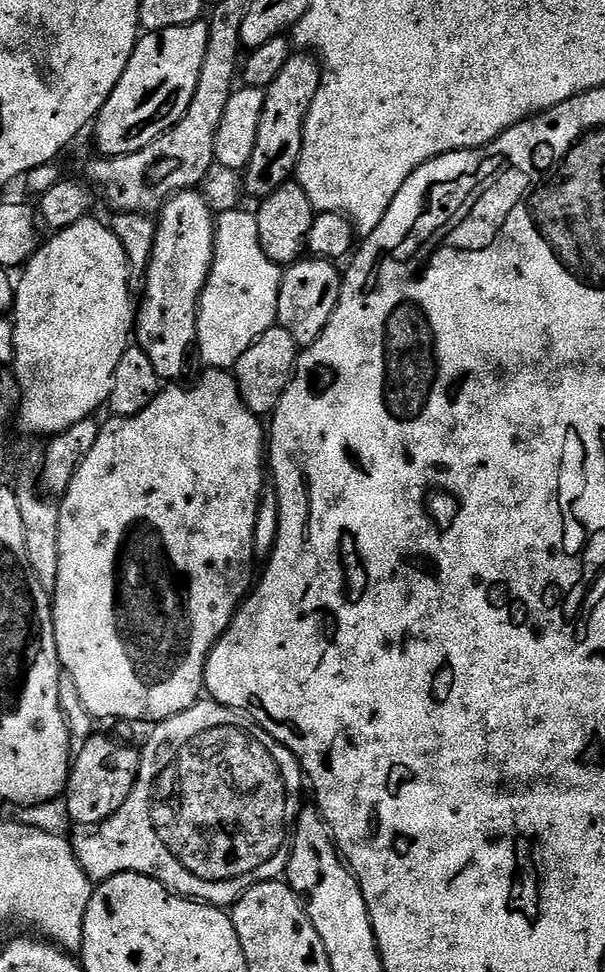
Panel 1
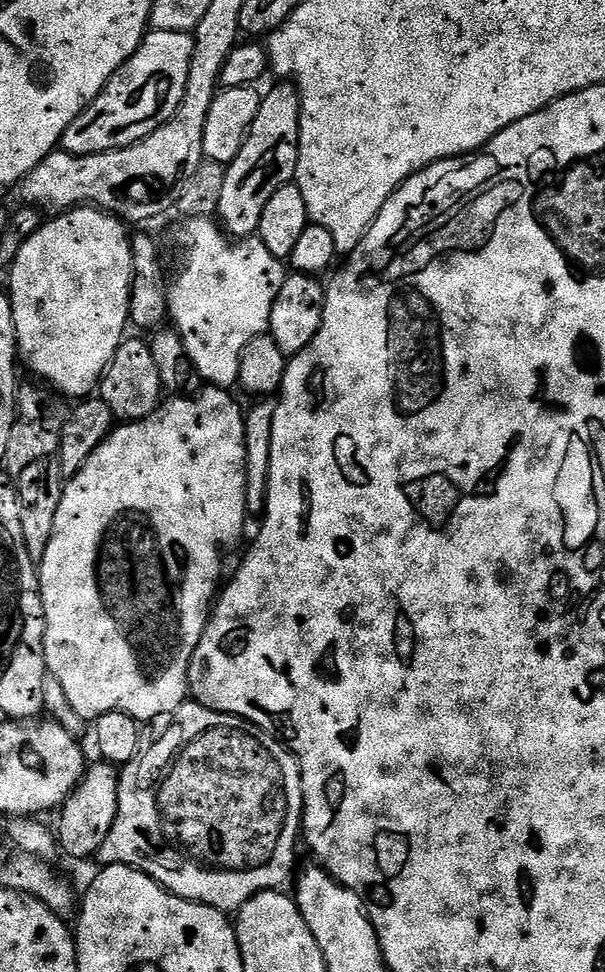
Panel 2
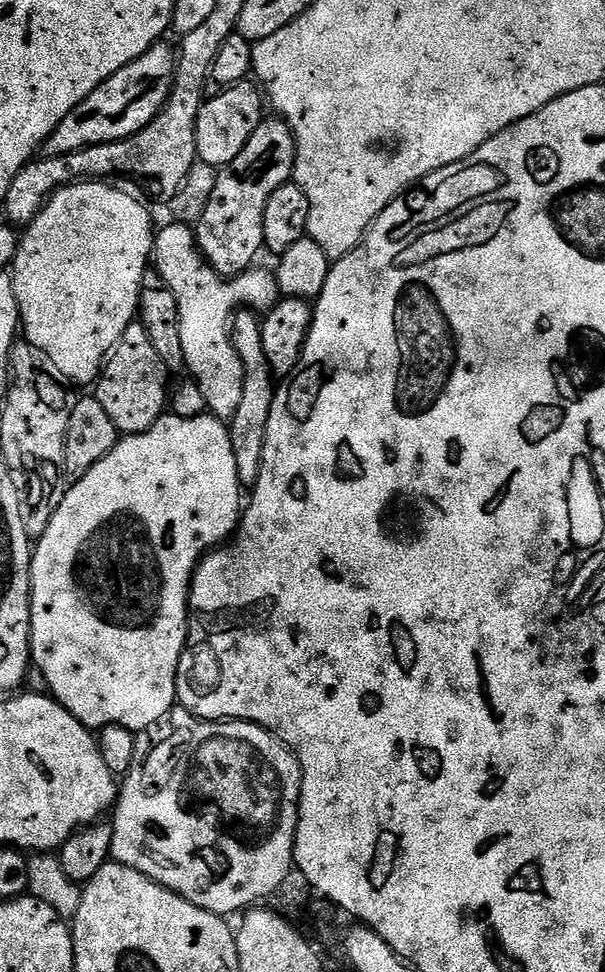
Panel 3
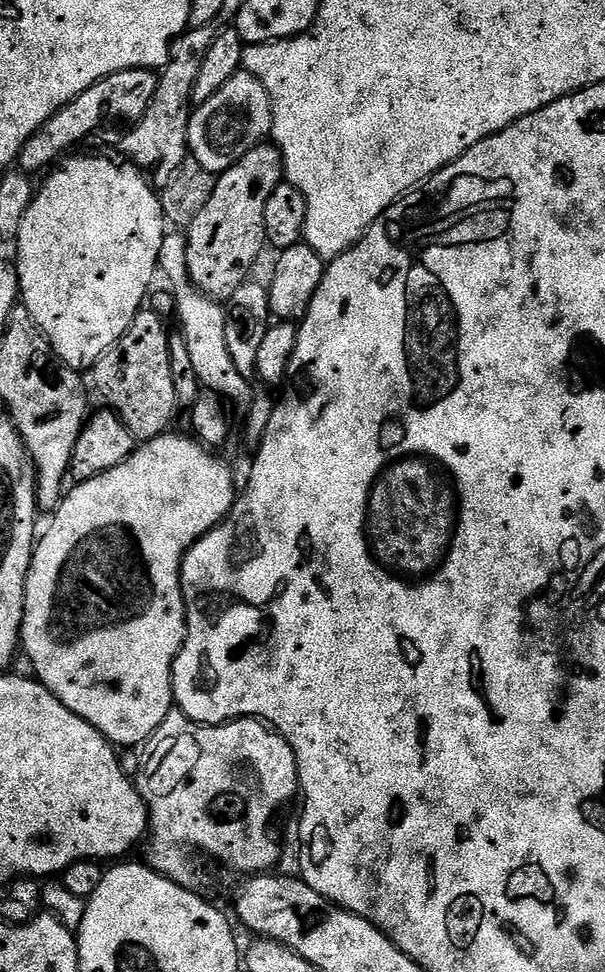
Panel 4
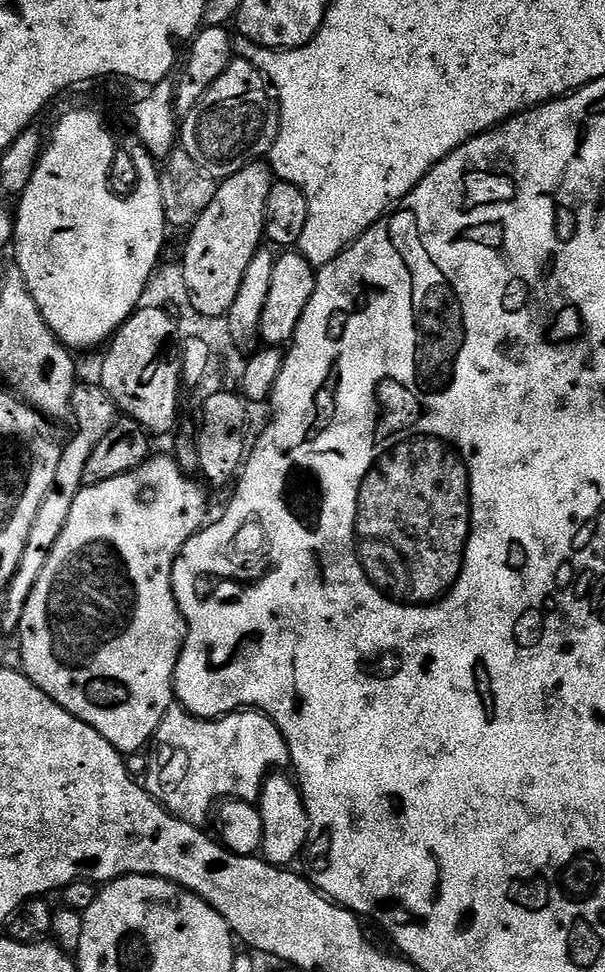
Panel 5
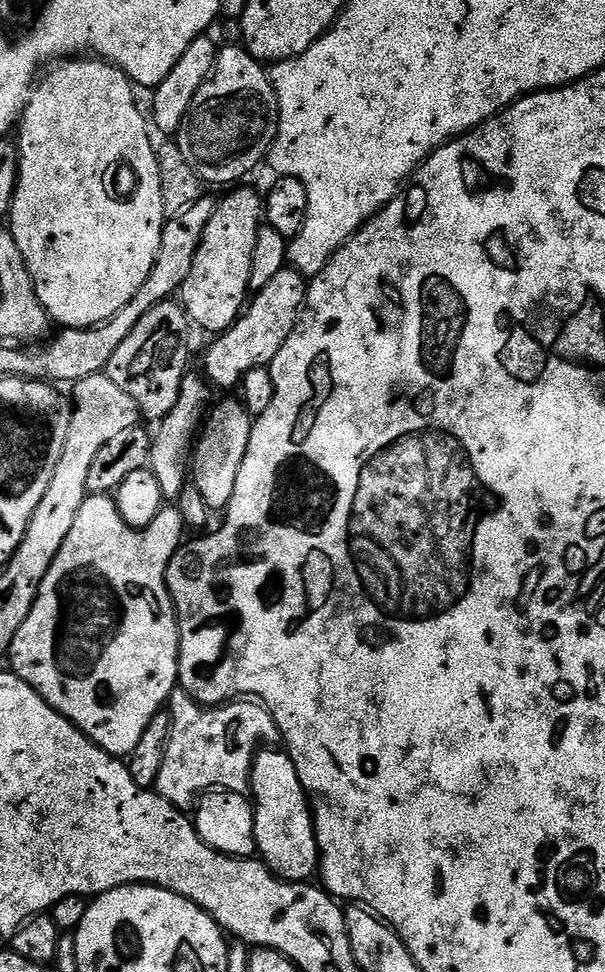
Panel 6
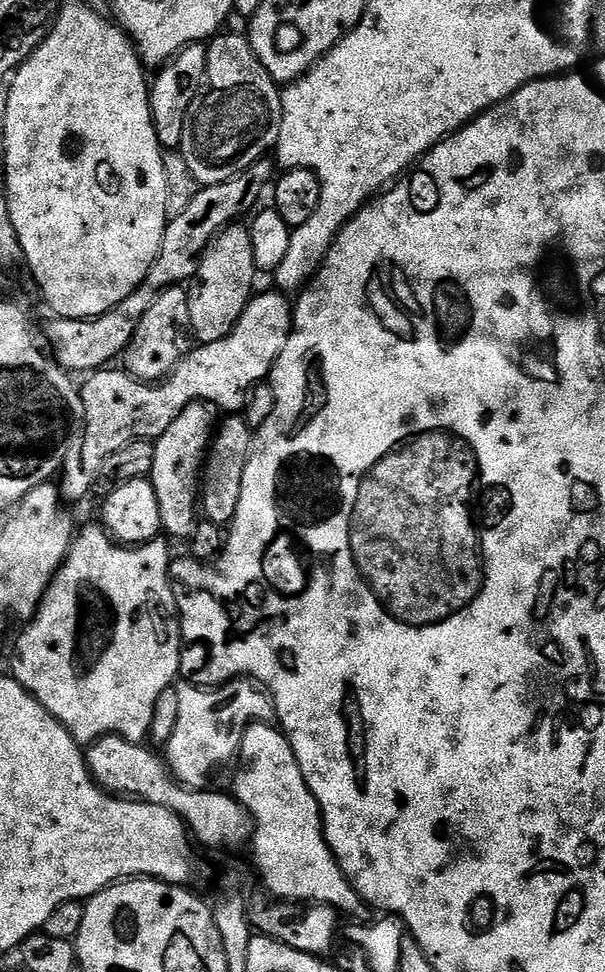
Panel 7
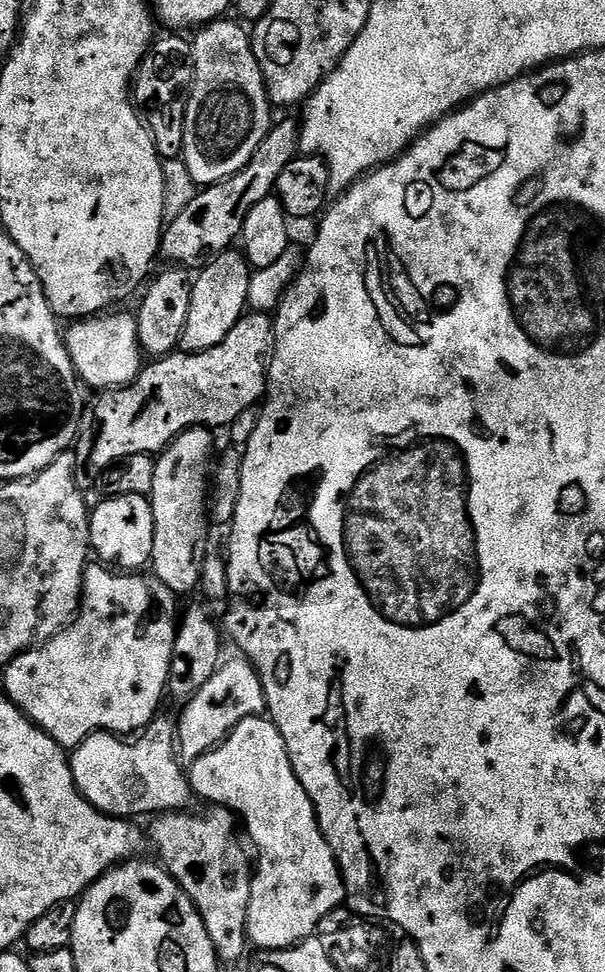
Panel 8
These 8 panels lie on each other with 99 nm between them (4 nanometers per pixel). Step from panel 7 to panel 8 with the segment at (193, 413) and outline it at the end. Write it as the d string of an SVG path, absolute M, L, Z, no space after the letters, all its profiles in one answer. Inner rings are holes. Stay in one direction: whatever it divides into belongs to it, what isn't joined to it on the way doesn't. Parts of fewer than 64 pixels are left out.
M189 428L188 431L184 432L177 438L177 440L171 444L169 448L164 449L163 452L159 453L156 461L156 470L154 476L154 486L152 487L152 495L150 497L153 516L154 516L154 544L153 554L150 561L150 568L156 571L155 579L159 581L164 588L173 594L179 594L179 592L196 592L200 583L200 565L202 564L206 553L210 548L209 531L210 531L210 519L209 519L209 500L210 500L210 469L214 464L214 456L212 458L212 447L215 446L216 440L214 437L213 429L210 428Z

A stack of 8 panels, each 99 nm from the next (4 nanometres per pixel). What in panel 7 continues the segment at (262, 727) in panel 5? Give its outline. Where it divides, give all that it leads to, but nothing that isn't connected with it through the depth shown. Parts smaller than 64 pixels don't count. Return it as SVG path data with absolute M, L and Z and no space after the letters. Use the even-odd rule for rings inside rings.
M251 679L232 680L219 688L197 688L181 683L178 692L178 720L166 745L166 765L173 779L189 789L203 789L204 784L223 764L237 759L243 734L249 724L271 717L271 699Z

